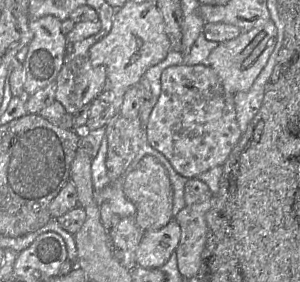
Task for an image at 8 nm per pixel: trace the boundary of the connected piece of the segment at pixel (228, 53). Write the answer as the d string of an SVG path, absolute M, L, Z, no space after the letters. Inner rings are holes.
M272 20L264 25L242 32L232 40L224 41L213 49L208 57L209 66L219 77L224 89L230 94L246 92L265 67L277 42L277 29Z

